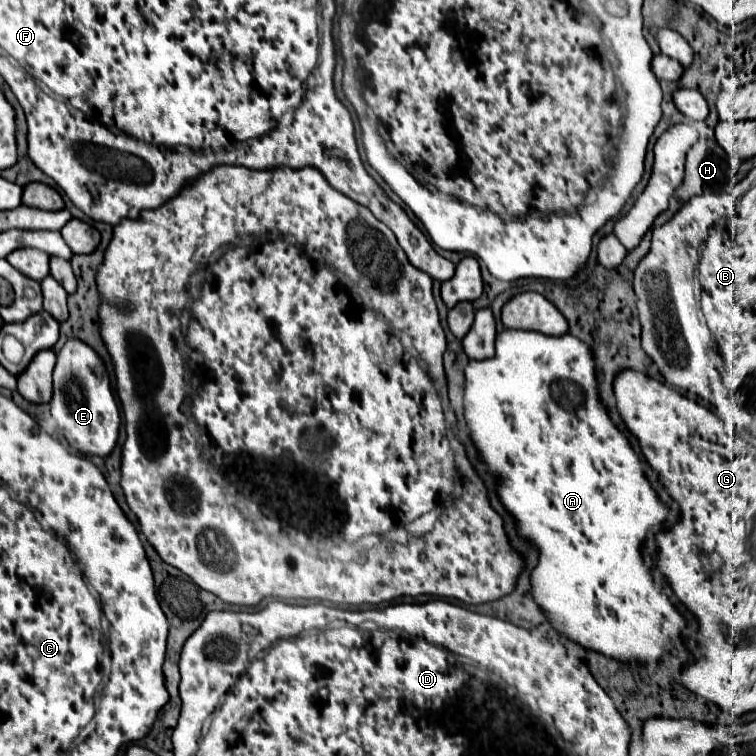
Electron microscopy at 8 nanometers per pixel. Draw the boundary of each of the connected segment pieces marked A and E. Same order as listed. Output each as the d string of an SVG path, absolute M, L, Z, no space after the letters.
M504 329L496 337L496 355L482 361L470 361L466 367L466 389L464 389L464 409L466 409L466 423L470 427L472 441L480 453L480 459L486 463L486 467L500 479L498 495L504 507L516 517L518 531L526 539L532 539L540 551L540 561L536 569L532 571L532 591L536 603L546 611L550 623L562 631L568 639L580 643L586 649L604 653L608 657L620 659L620 661L656 661L662 655L668 653L668 647L678 645L678 633L684 627L684 619L678 615L676 607L670 603L670 599L664 595L662 587L656 585L654 577L650 575L648 567L644 565L640 543L644 541L646 533L654 530L654 527L668 521L668 507L658 499L654 487L644 477L638 453L632 449L624 433L620 433L608 413L602 409L598 399L598 383L596 383L596 371L594 371L594 357L590 353L590 347L582 341L578 341L574 335L566 333L562 337L550 337L536 331L518 331L518 329Z
M70 339L58 353L50 409L58 429L76 451L106 457L114 449L118 439L120 413L110 389L110 379L106 375L102 359L78 339Z

